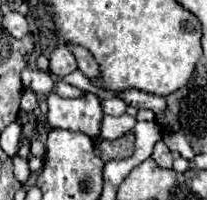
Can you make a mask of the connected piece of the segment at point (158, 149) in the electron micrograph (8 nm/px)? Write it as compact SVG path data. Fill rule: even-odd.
M158 141L154 145L154 153L152 153L152 159L160 165L160 167L166 167L166 169L172 169L172 153L170 149L166 147L164 141Z

